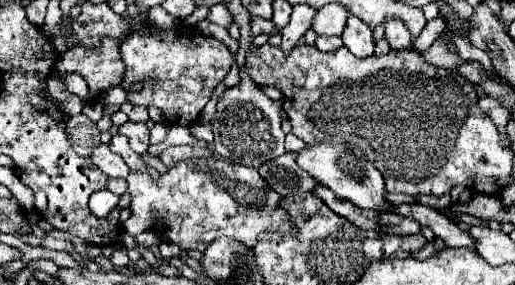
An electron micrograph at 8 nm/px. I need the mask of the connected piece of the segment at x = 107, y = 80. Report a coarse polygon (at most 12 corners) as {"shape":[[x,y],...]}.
{"shape":[[106,38],[100,48],[72,48],[58,72],[80,74],[96,98],[118,86],[124,62],[120,42]]}

